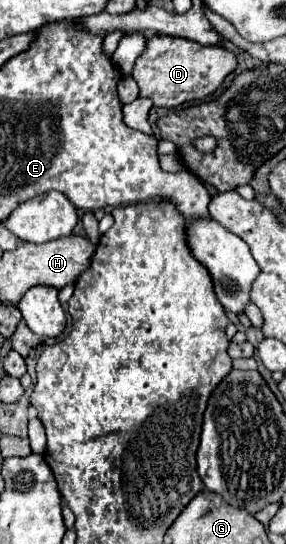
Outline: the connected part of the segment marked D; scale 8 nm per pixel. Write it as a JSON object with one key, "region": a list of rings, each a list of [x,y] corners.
{"region":[[[154,35],[146,39],[146,47],[132,67],[132,77],[140,87],[140,97],[152,99],[156,107],[172,109],[186,101],[196,101],[212,95],[234,69],[234,53],[220,45],[200,45],[182,37]]]}

